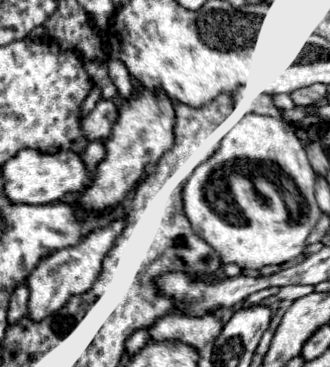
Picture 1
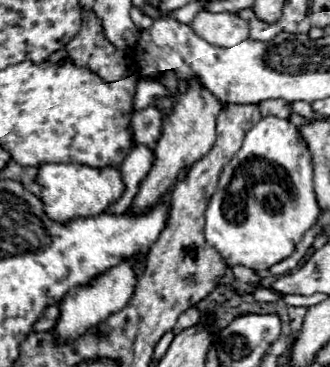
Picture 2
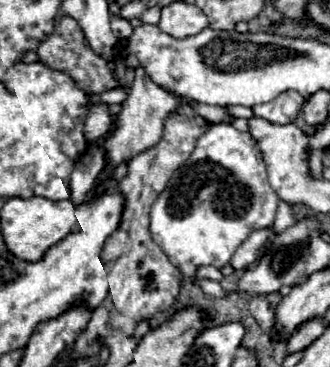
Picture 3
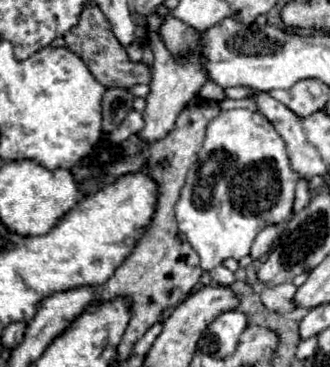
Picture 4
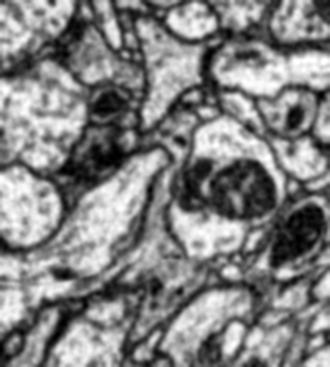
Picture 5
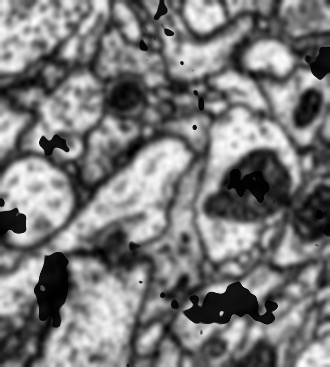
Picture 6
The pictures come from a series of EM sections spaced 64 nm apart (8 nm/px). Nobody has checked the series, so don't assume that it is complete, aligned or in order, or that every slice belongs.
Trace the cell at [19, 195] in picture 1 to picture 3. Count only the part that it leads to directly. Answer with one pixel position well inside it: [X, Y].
[32, 225]

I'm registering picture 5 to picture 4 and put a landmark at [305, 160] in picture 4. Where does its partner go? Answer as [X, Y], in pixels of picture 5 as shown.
[291, 172]

